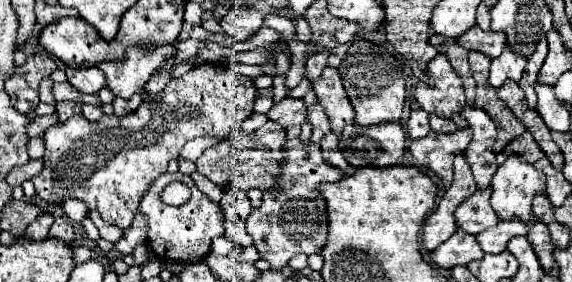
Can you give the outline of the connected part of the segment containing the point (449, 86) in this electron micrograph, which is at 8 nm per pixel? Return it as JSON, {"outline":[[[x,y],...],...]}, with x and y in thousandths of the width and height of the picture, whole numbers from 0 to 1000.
{"outline":[[[762,195],[748,223],[748,266],[759,273],[759,301],[745,301],[734,316],[734,344],[727,344],[734,387],[769,415],[776,415],[780,394],[787,394],[790,408],[804,401],[815,372],[808,330],[808,280],[787,245],[780,202]]]}

